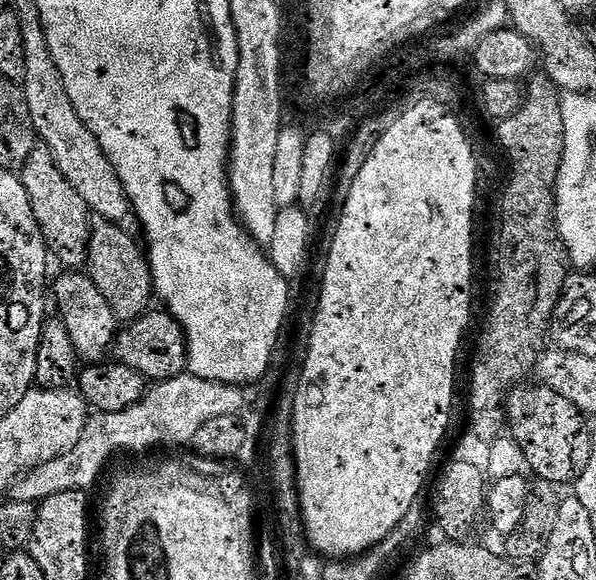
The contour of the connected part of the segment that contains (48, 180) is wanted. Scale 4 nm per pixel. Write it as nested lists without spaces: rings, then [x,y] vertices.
[[[36,145],[33,153],[29,153],[29,157],[23,162],[21,168],[21,178],[25,185],[25,193],[29,197],[29,205],[33,209],[33,217],[37,217],[37,225],[41,229],[48,252],[54,258],[56,255],[67,266],[64,268],[82,268],[87,261],[93,212],[85,205],[85,201],[81,201],[81,193],[77,193],[77,189],[73,189],[73,185],[69,185],[69,181],[65,181],[65,173],[61,173],[61,169],[57,169],[57,161],[53,161],[53,153],[46,145]]]

